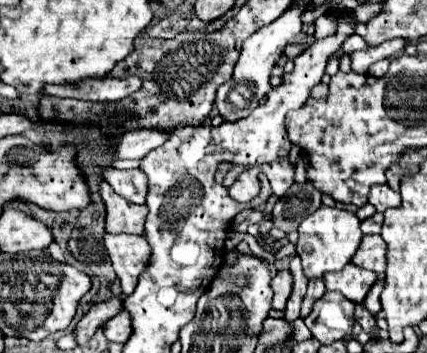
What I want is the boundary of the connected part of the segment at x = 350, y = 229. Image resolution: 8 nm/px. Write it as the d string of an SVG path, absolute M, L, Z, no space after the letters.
M320 205L318 211L308 215L300 223L298 231L300 231L300 237L296 243L298 245L296 251L302 259L302 269L308 279L324 279L326 273L344 269L352 261L362 239L360 219L354 213L348 213L338 207L326 207L326 205Z

